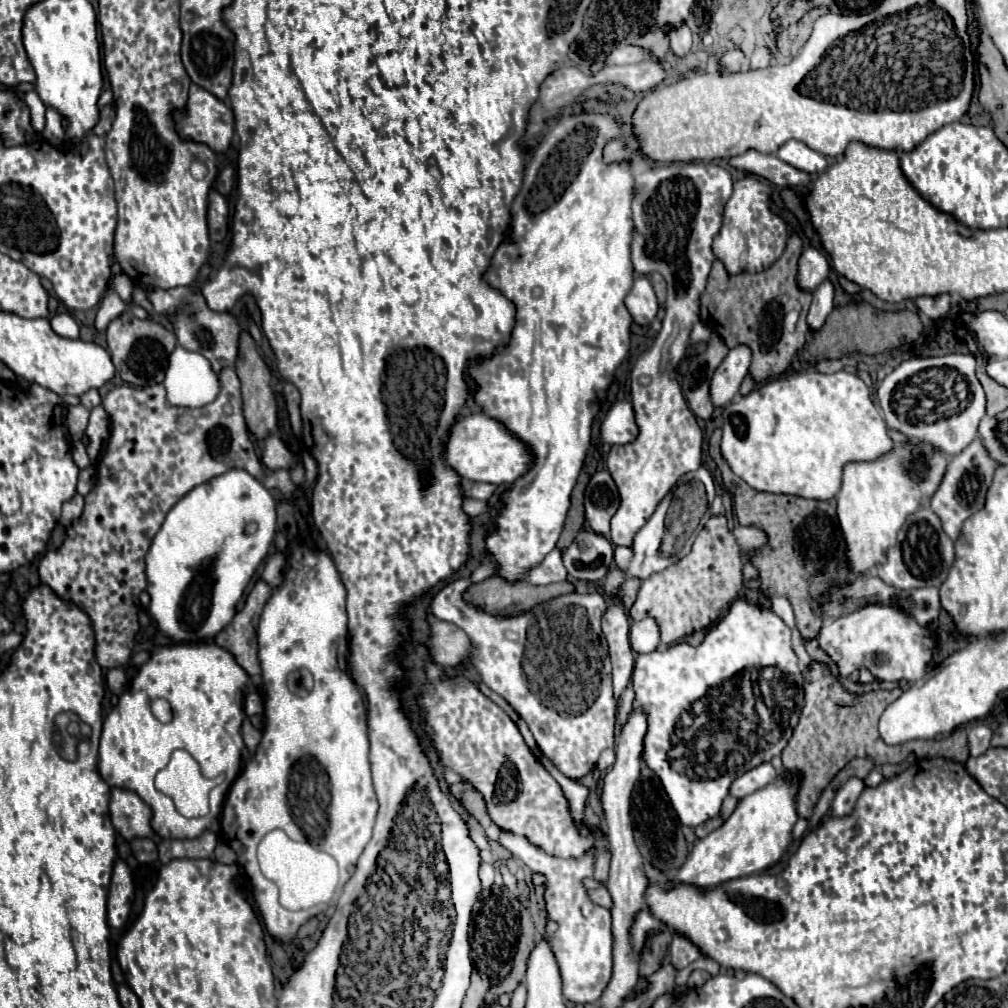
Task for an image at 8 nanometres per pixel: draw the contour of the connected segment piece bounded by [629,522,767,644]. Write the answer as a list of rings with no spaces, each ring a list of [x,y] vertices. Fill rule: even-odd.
[[[707,522],[685,558],[681,558],[667,570],[653,574],[651,578],[647,578],[647,582],[641,582],[637,600],[629,608],[631,620],[641,620],[645,616],[655,618],[661,630],[661,642],[665,644],[673,644],[675,640],[691,632],[713,626],[743,586],[741,550],[749,554],[765,542],[767,536],[755,526],[739,526],[729,532],[727,522]]]

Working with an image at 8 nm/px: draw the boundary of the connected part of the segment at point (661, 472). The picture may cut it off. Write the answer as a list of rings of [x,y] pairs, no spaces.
[[[677,162],[669,166],[649,168],[643,174],[635,176],[635,196],[631,202],[633,228],[635,228],[631,240],[631,262],[633,262],[633,270],[641,276],[659,272],[665,278],[667,308],[655,344],[647,354],[641,354],[641,358],[635,362],[635,368],[631,370],[631,398],[633,398],[631,404],[633,404],[639,434],[633,442],[623,446],[611,446],[609,450],[609,472],[621,496],[619,508],[611,518],[611,542],[619,546],[631,546],[631,538],[635,536],[635,530],[639,530],[639,526],[643,526],[643,522],[651,518],[657,504],[669,494],[675,482],[683,474],[693,472],[701,466],[703,434],[683,398],[679,382],[675,380],[675,366],[685,356],[691,328],[699,322],[699,296],[705,290],[705,282],[711,264],[715,260],[711,244],[713,244],[713,236],[719,232],[723,208],[731,196],[731,190],[733,190],[733,182],[729,172],[711,162],[689,162],[689,164]]]

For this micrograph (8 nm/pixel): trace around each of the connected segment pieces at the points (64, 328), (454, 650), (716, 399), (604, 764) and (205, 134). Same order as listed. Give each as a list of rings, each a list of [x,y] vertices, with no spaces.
[[[55,314],[51,320],[51,328],[65,338],[79,338],[79,326],[69,314]]]
[[[431,614],[427,620],[431,634],[425,646],[437,664],[457,666],[461,660],[469,658],[469,638],[459,626],[443,622]]]
[[[735,346],[733,350],[729,350],[725,360],[715,370],[709,386],[711,402],[715,408],[721,408],[739,392],[739,386],[749,370],[749,362],[751,350],[747,346]]]
[[[603,750],[601,752],[601,756],[599,756],[599,760],[597,760],[597,764],[595,764],[595,768],[597,770],[607,770],[607,768],[611,768],[613,766],[613,762],[615,762],[615,750]]]
[[[191,84],[187,108],[175,112],[177,130],[183,138],[207,144],[215,152],[225,152],[235,132],[233,110],[211,92]]]

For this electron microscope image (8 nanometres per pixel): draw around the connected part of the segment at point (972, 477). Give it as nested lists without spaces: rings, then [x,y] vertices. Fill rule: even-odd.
[[[975,438],[961,454],[953,456],[953,460],[947,464],[947,472],[943,474],[943,480],[937,488],[937,492],[931,496],[931,510],[939,516],[943,530],[951,540],[957,540],[961,534],[963,522],[971,514],[975,514],[983,508],[987,486],[991,484],[995,466],[997,466],[995,460],[989,458],[987,450],[983,450],[983,444],[979,442],[979,438]]]

